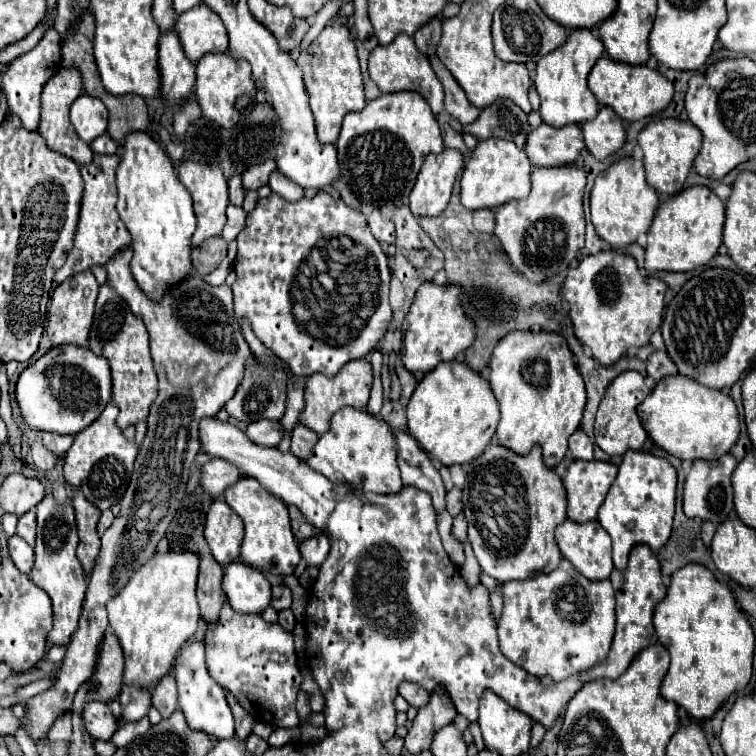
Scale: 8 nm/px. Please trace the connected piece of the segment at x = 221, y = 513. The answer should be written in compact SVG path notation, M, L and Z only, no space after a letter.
M222 498L214 500L204 526L204 536L218 564L228 566L240 558L240 540L244 540L244 526L240 518Z

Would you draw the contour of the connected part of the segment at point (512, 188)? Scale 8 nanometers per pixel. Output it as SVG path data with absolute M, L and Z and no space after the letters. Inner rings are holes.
M500 138L480 140L462 172L460 200L468 210L478 210L478 208L498 208L500 204L506 204L510 200L526 198L530 194L530 172L532 164L526 152L516 144L512 144L510 140Z

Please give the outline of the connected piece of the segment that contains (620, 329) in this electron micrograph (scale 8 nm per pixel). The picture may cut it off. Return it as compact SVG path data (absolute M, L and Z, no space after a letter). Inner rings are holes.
M602 250L594 256L586 256L578 262L578 266L570 268L566 282L562 284L562 296L570 306L570 320L576 338L590 348L592 356L604 364L610 366L616 360L620 360L630 348L642 348L650 344L650 336L660 328L662 324L662 312L664 312L664 294L666 284L658 278L646 278L640 274L636 260L628 254L620 254L614 250Z

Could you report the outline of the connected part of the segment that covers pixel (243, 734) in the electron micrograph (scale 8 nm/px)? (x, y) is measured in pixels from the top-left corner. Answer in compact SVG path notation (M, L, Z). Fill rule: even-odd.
M226 694L228 698L228 704L234 712L234 718L236 718L236 738L238 740L246 740L250 734L252 734L252 726L254 726L254 718L238 704L238 700L230 694Z

